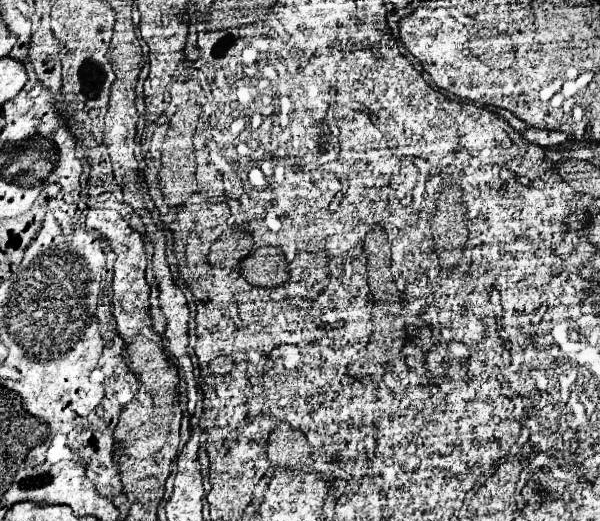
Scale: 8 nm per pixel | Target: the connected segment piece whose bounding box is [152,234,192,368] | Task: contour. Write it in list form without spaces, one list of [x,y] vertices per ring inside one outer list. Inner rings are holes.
[[[156,234],[156,254],[152,258],[154,276],[160,284],[160,304],[162,312],[166,314],[166,338],[170,344],[170,352],[182,364],[182,368],[190,368],[192,360],[188,356],[188,300],[184,292],[176,286],[170,266],[166,262],[166,236]]]

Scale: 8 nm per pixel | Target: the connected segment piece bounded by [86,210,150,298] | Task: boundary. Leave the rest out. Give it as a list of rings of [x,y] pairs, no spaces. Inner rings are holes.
[[[90,210],[86,216],[86,226],[102,232],[116,254],[114,298],[150,298],[150,284],[146,280],[140,282],[140,278],[146,278],[146,250],[142,246],[142,236],[128,228],[124,218],[114,210]],[[140,286],[144,286],[144,290],[140,290]]]

